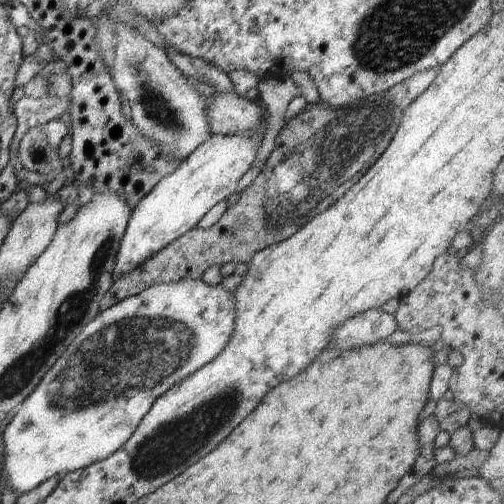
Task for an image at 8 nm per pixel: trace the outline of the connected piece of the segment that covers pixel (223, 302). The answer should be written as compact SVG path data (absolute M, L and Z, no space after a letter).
M188 278L180 280L176 283L152 285L140 292L140 294L125 298L112 305L110 308L103 310L96 315L96 318L84 326L84 330L72 340L72 344L66 348L64 354L56 360L56 364L46 372L44 378L40 380L38 386L30 396L20 406L20 410L16 416L10 420L10 424L4 430L4 467L10 488L16 494L24 494L30 492L36 486L40 486L42 482L46 482L48 478L60 474L60 472L72 472L83 468L88 468L94 462L98 462L108 458L113 452L122 448L132 433L138 428L140 421L144 415L152 408L152 405L162 394L168 392L172 386L176 386L178 382L186 380L188 376L192 376L194 372L198 372L200 368L204 368L206 364L210 364L228 344L232 332L234 332L234 323L236 322L235 302L233 292L224 290L220 284L205 284L202 278Z

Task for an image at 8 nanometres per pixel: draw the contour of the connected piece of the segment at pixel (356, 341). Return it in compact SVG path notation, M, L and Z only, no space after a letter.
M372 308L340 324L336 330L336 336L330 342L330 348L348 350L348 348L358 348L366 344L370 346L376 342L384 342L398 330L393 315L381 308Z

